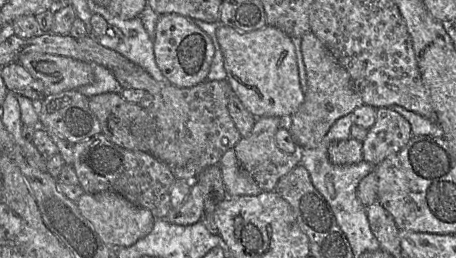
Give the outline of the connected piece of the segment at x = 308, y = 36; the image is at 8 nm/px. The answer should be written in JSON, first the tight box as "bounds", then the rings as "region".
{"bounds":[283,31,364,148],"region":[[[311,31],[305,33],[301,39],[307,92],[304,95],[303,103],[295,113],[285,120],[283,126],[288,127],[297,145],[302,148],[315,148],[339,118],[352,113],[364,103],[354,89],[349,73],[338,63],[325,45]]]}

